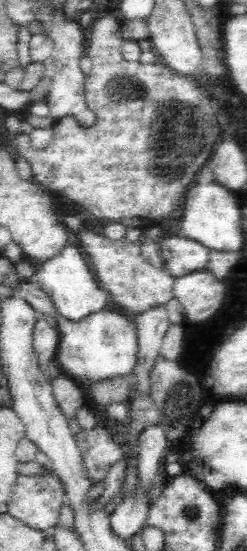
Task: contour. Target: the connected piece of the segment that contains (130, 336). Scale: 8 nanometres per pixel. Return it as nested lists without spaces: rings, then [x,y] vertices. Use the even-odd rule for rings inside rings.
[[[98,311],[89,314],[79,322],[71,323],[69,319],[61,315],[57,315],[54,324],[58,331],[58,344],[56,349],[55,361],[62,369],[62,373],[71,379],[85,378],[87,380],[99,381],[109,379],[113,375],[129,375],[133,371],[138,352],[138,343],[134,322],[119,313],[113,311]]]

